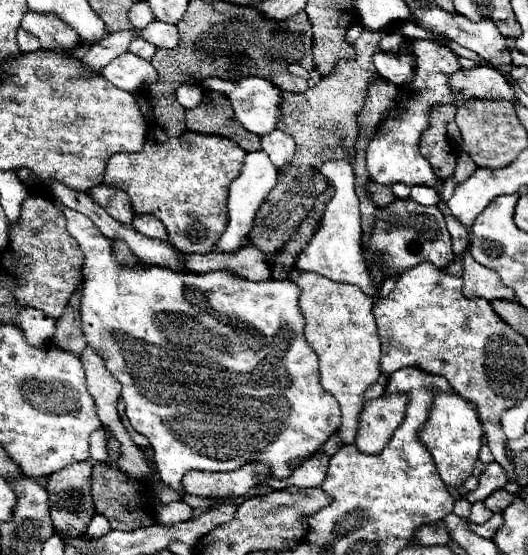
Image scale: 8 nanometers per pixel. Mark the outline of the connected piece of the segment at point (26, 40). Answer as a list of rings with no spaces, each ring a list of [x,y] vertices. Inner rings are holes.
[[[22,28],[18,30],[18,46],[20,46],[22,52],[36,52],[36,50],[40,50],[40,42],[38,42],[38,38],[34,38],[32,34],[24,32]]]

